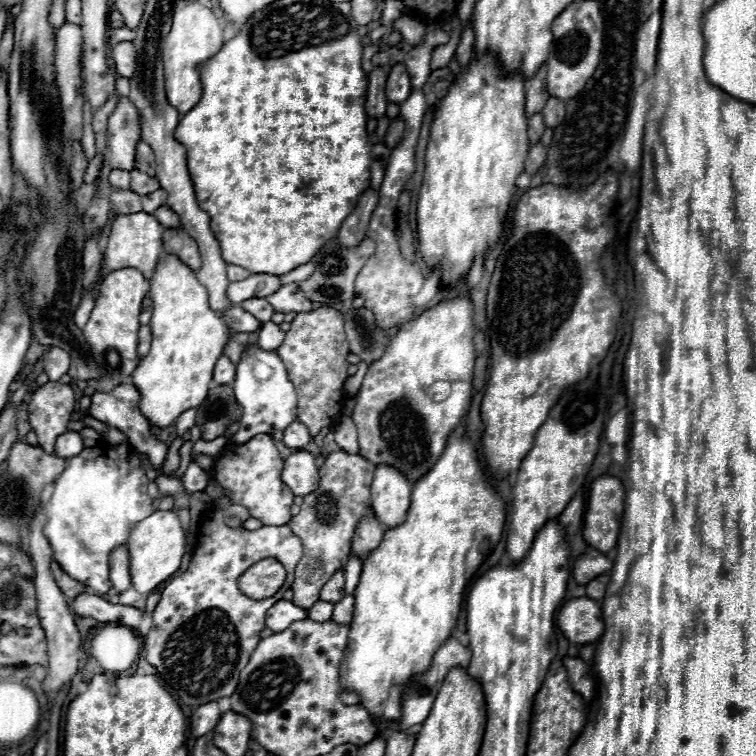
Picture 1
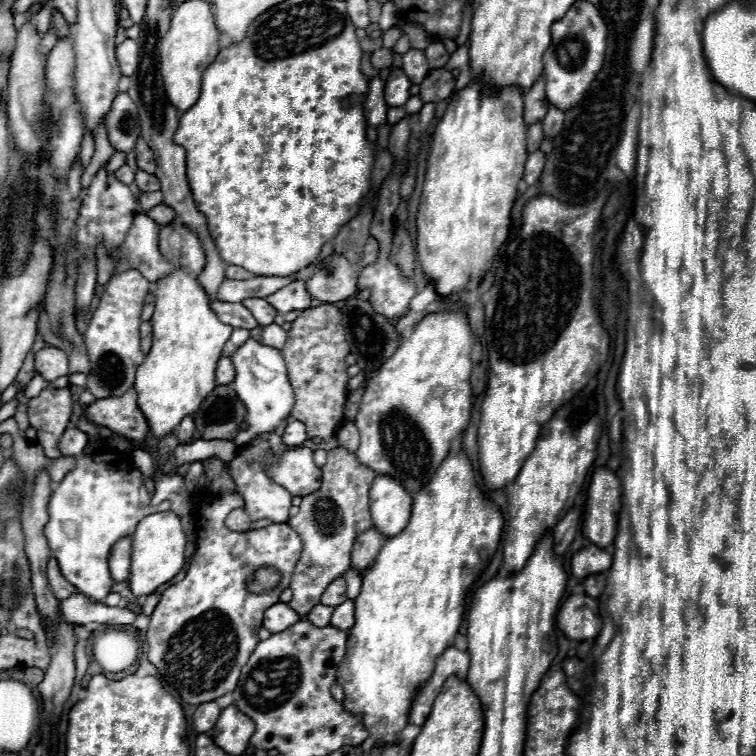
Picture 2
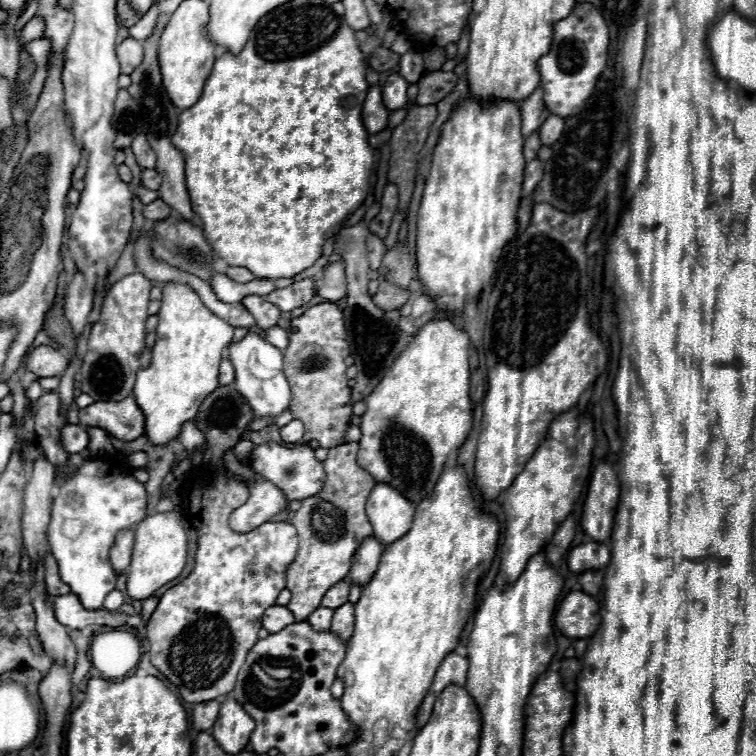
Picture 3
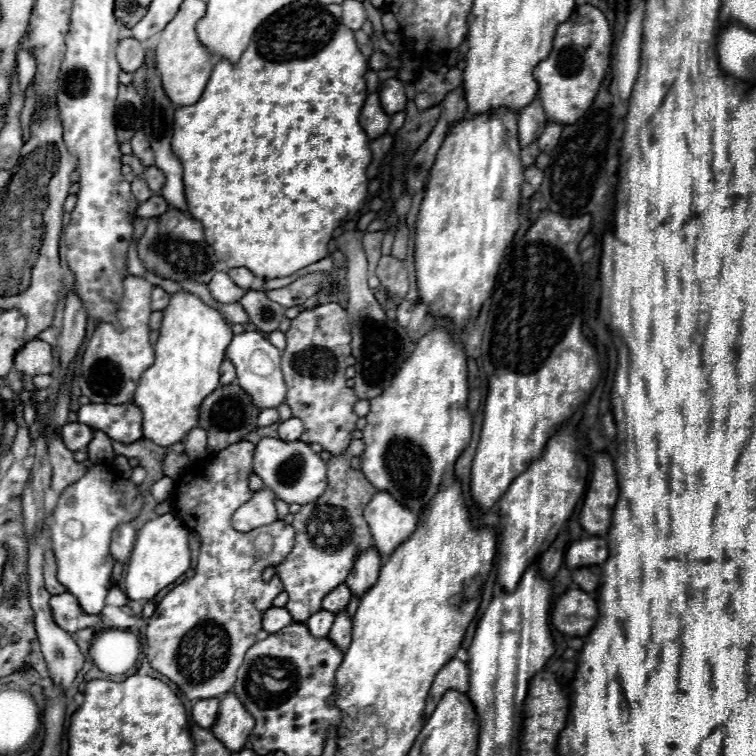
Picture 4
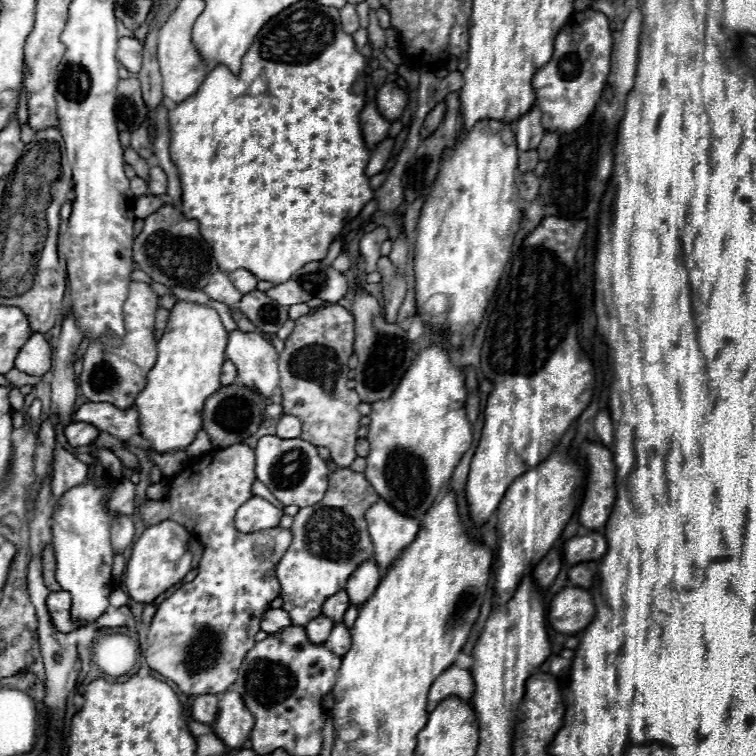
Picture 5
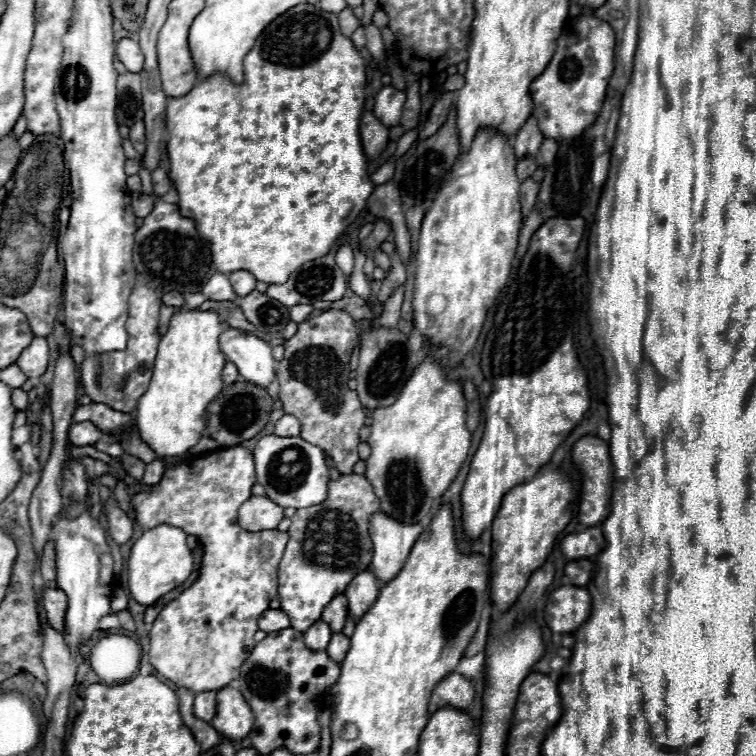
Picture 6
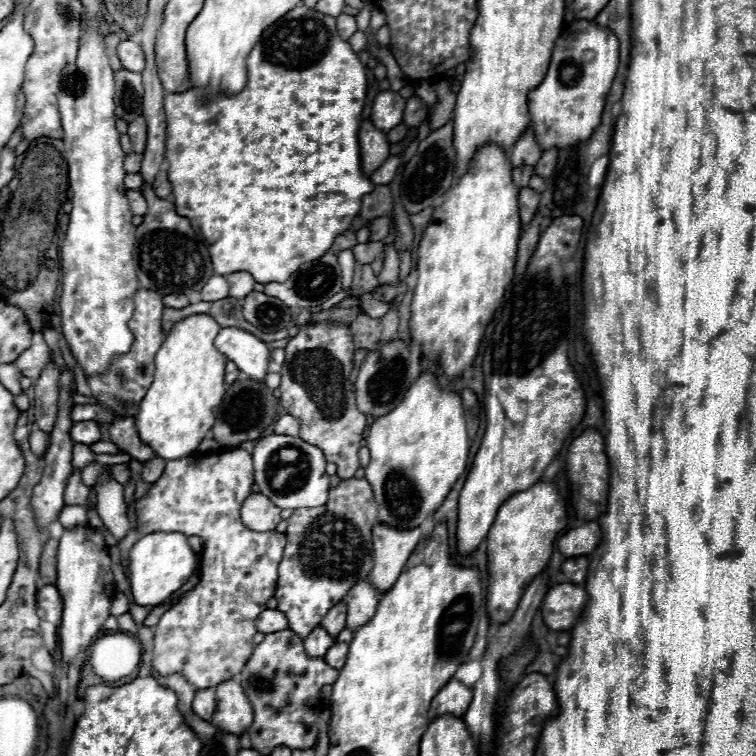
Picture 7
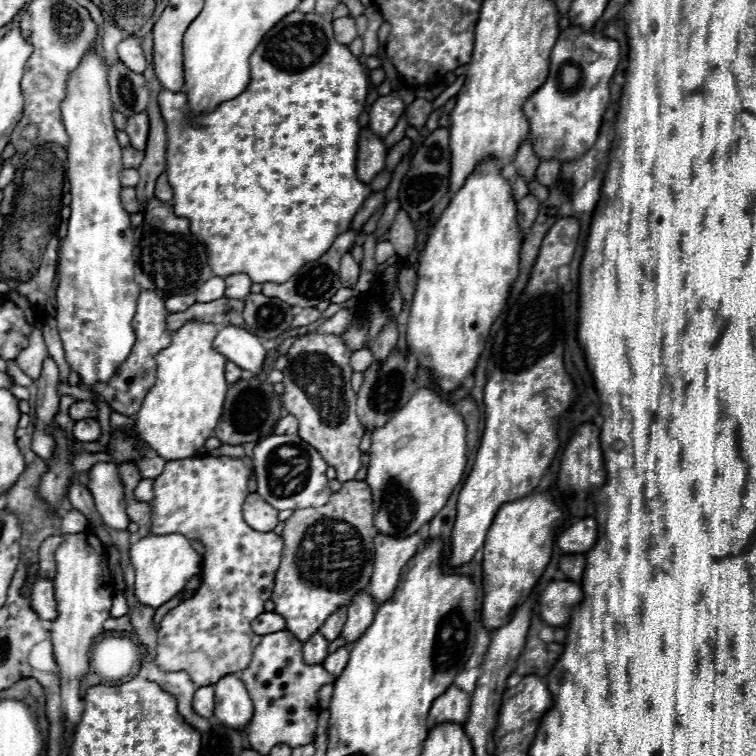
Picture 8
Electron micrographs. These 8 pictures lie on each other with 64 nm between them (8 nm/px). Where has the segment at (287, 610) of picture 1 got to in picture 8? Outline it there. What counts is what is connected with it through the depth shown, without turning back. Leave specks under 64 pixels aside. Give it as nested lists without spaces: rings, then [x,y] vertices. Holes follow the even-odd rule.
[[[262,612],[256,620],[252,620],[252,630],[258,636],[266,636],[266,634],[272,634],[272,632],[278,632],[284,628],[286,628],[286,622],[276,612]]]

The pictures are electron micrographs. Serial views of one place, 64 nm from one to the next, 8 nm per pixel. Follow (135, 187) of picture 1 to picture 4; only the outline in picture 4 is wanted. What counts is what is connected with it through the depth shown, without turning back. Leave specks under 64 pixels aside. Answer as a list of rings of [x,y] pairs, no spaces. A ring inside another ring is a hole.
[[[148,166],[148,168],[146,168],[146,172],[144,172],[144,180],[148,182],[148,186],[150,186],[150,190],[152,190],[154,194],[158,194],[158,192],[162,190],[164,182],[166,182],[164,172],[158,170],[156,166]]]

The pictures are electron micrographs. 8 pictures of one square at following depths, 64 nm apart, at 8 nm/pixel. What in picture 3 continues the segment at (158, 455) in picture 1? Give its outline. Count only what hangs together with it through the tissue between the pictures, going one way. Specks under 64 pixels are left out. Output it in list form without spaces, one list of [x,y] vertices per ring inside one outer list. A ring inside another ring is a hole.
[[[132,396],[122,402],[94,402],[82,408],[80,424],[102,428],[124,442],[144,436],[144,414]]]

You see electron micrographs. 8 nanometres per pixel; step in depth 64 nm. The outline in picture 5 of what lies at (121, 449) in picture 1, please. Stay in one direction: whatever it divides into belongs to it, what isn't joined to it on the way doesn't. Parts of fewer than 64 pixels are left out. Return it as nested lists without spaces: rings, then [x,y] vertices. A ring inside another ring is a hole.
[[[88,478],[82,486],[70,488],[60,500],[58,510],[52,520],[52,546],[56,552],[56,580],[62,590],[72,596],[72,620],[84,622],[88,626],[96,622],[108,604],[108,596],[112,592],[110,586],[110,570],[112,570],[112,546],[110,546],[110,524],[116,512],[106,510],[104,488],[96,486],[96,478]]]

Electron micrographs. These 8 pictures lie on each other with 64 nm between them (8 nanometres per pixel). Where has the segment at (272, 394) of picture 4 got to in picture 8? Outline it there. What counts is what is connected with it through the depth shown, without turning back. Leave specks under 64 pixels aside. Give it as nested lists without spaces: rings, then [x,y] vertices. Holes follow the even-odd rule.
[[[238,326],[220,328],[214,340],[214,348],[242,370],[250,370],[254,374],[262,372],[266,350],[260,344],[260,340],[248,330]]]

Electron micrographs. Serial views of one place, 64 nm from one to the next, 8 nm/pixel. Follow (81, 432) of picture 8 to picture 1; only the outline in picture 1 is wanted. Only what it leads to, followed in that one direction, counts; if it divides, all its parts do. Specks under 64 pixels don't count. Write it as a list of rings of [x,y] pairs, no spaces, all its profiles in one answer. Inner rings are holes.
[[[64,432],[56,440],[56,456],[60,456],[60,458],[78,456],[82,450],[84,450],[84,442],[82,442],[80,432]]]

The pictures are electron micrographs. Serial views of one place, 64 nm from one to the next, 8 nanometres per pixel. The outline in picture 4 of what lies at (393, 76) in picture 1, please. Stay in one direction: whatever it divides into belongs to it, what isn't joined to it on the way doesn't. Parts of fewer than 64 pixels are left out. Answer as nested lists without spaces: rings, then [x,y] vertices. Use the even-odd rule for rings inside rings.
[[[390,78],[380,88],[380,104],[388,116],[394,116],[396,112],[404,112],[406,108],[406,94],[400,80]]]

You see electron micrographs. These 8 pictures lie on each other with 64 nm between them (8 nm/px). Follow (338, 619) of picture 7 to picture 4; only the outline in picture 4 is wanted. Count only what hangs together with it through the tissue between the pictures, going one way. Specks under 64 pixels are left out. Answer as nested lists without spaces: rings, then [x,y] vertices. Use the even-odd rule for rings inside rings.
[[[342,584],[342,586],[334,588],[334,590],[322,600],[322,610],[328,610],[328,612],[332,612],[332,614],[342,612],[342,610],[348,606],[350,596],[352,596],[352,594],[350,594],[348,586]]]

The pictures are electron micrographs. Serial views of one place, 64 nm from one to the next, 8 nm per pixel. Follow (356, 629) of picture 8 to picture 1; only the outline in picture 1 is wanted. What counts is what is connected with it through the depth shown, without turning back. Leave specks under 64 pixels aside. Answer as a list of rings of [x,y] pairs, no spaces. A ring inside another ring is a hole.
[[[370,512],[358,526],[356,536],[352,540],[352,554],[360,560],[366,560],[370,552],[374,552],[384,536],[384,526],[376,520],[376,516]]]

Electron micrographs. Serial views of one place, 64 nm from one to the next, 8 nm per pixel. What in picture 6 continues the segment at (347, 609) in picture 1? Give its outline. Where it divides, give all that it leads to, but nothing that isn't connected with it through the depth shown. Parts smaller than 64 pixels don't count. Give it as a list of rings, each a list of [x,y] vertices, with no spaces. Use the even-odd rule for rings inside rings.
[[[338,632],[338,634],[332,636],[332,640],[330,640],[328,648],[326,648],[326,654],[328,654],[334,662],[340,664],[340,662],[344,660],[346,652],[348,652],[348,644],[350,644],[350,640],[348,640],[342,632]]]

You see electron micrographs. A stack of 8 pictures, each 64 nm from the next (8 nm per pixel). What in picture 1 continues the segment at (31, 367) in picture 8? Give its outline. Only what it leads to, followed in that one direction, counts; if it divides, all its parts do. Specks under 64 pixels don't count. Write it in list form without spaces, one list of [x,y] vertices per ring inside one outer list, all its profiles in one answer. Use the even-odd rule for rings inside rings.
[[[52,348],[42,356],[42,370],[48,374],[50,382],[58,382],[64,374],[68,374],[70,356],[62,348]]]

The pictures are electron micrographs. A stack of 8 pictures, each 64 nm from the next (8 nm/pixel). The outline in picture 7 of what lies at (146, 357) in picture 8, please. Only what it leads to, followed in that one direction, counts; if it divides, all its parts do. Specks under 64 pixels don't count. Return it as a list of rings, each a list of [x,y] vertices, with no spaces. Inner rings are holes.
[[[140,288],[134,296],[134,304],[136,304],[134,316],[128,322],[128,326],[134,334],[134,344],[132,344],[130,352],[124,356],[116,356],[116,360],[112,360],[112,368],[108,370],[108,376],[90,376],[88,378],[92,396],[98,402],[106,402],[120,416],[134,416],[138,412],[140,398],[146,394],[146,390],[150,388],[150,384],[154,380],[154,354],[160,350],[162,342],[166,340],[166,334],[162,332],[162,312],[164,312],[162,296],[152,290]]]

